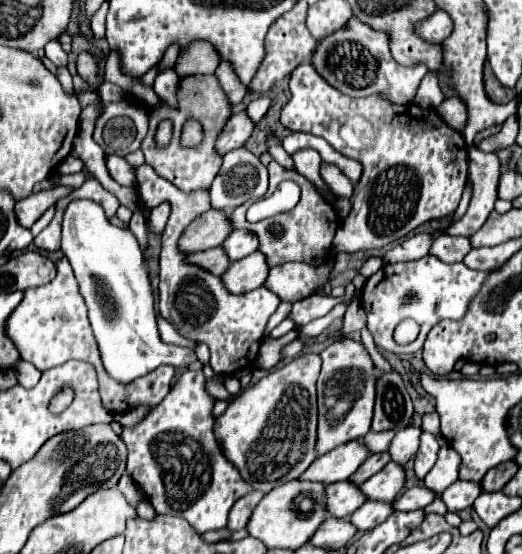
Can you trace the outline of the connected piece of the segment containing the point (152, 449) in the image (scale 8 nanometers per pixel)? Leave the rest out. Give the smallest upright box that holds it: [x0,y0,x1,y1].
[121,371,253,533]

